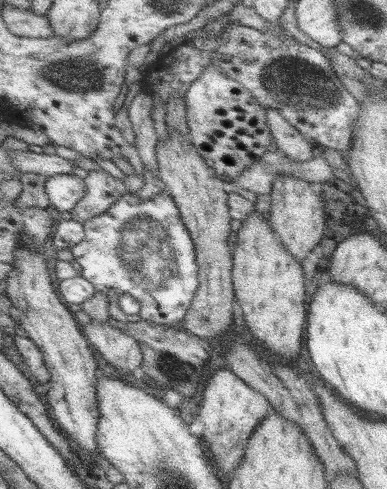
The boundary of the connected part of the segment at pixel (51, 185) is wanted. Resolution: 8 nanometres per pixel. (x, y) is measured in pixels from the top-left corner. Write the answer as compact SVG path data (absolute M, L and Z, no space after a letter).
M58 174L58 176L47 178L45 191L50 206L53 206L60 213L71 213L74 206L85 195L86 188L82 178L73 174Z

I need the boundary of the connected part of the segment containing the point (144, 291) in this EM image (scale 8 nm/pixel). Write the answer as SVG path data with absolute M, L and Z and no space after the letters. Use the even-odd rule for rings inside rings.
M166 191L147 199L126 192L118 198L118 202L114 202L106 210L106 213L86 220L83 227L85 235L71 248L72 254L82 268L80 276L88 280L95 291L106 295L110 317L120 322L150 321L171 327L184 318L199 286L197 275L199 266L195 261L192 237L181 222L173 198ZM124 294L134 297L141 304L138 314L134 316L123 314L123 309L118 306L118 299Z

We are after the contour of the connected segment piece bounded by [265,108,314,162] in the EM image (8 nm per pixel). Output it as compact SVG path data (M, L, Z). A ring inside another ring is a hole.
M266 108L267 123L278 151L292 161L308 161L314 157L313 146L277 111Z

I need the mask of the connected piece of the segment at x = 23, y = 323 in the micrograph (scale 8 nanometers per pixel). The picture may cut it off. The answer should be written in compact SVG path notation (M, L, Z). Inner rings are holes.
M23 244L15 254L12 266L15 269L6 279L6 296L20 311L18 329L42 351L43 361L49 372L50 388L44 394L48 398L47 406L52 410L51 419L58 424L57 427L64 432L66 438L74 440L80 448L100 455L96 446L99 410L95 391L99 376L91 344L86 340L82 325L75 318L74 312L54 292L46 257Z

